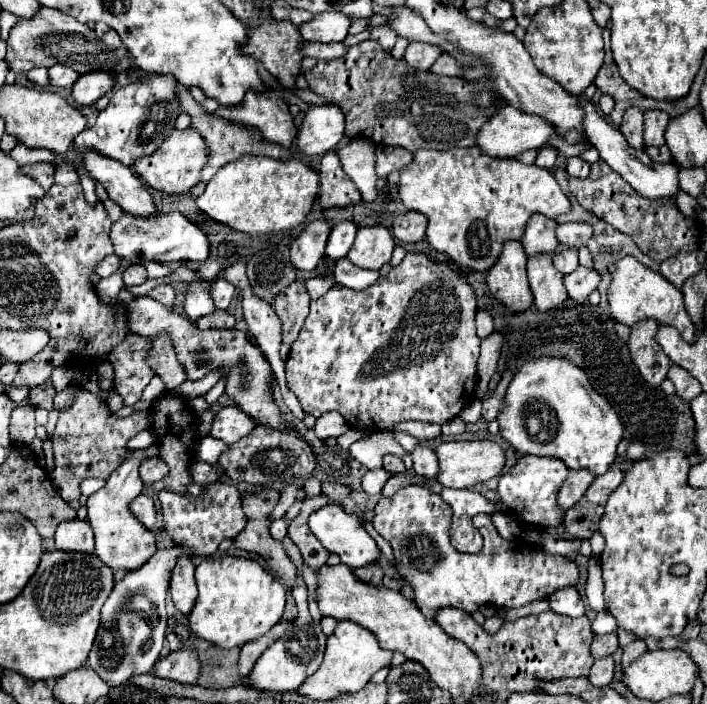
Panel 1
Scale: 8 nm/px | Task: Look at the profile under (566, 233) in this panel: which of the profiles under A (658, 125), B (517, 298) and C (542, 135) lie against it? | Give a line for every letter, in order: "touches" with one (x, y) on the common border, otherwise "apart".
A: apart
B: apart
C: apart

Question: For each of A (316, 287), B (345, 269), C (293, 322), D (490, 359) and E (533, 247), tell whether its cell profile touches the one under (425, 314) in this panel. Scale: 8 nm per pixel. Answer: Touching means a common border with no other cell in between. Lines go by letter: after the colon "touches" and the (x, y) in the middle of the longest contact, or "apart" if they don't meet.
A: touches (325, 293)
B: touches (357, 290)
C: touches (302, 324)
D: touches (476, 369)
E: apart

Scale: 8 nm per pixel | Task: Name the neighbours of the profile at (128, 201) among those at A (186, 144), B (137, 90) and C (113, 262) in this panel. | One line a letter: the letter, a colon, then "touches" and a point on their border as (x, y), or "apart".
A: touches (139, 177)
B: touches (107, 156)
C: apart

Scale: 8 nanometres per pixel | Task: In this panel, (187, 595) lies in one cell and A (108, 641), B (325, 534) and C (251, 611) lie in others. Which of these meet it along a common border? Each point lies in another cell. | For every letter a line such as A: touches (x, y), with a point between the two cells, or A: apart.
A: touches (173, 569)
B: apart
C: touches (197, 590)

